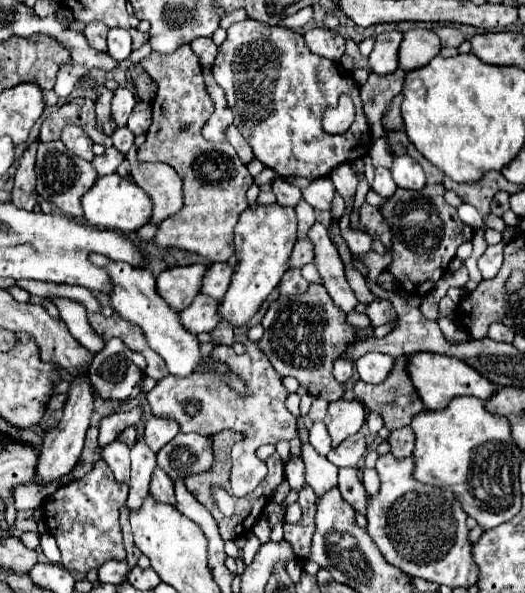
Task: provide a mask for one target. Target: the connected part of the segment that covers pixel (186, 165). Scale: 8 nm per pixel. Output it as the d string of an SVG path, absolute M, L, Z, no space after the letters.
M190 46L178 48L174 54L158 54L152 52L148 58L140 62L144 70L152 76L152 80L158 84L158 94L152 102L152 126L146 134L146 142L138 150L138 160L146 162L166 162L180 174L184 182L184 206L178 214L166 218L156 234L158 248L182 248L188 252L196 252L210 262L228 262L228 258L234 254L234 226L238 222L238 216L248 206L246 202L246 190L254 182L248 168L238 160L238 154L228 142L208 142L202 136L202 126L208 122L210 114L214 112L214 104L206 92L202 68L198 62L198 56L192 52Z

